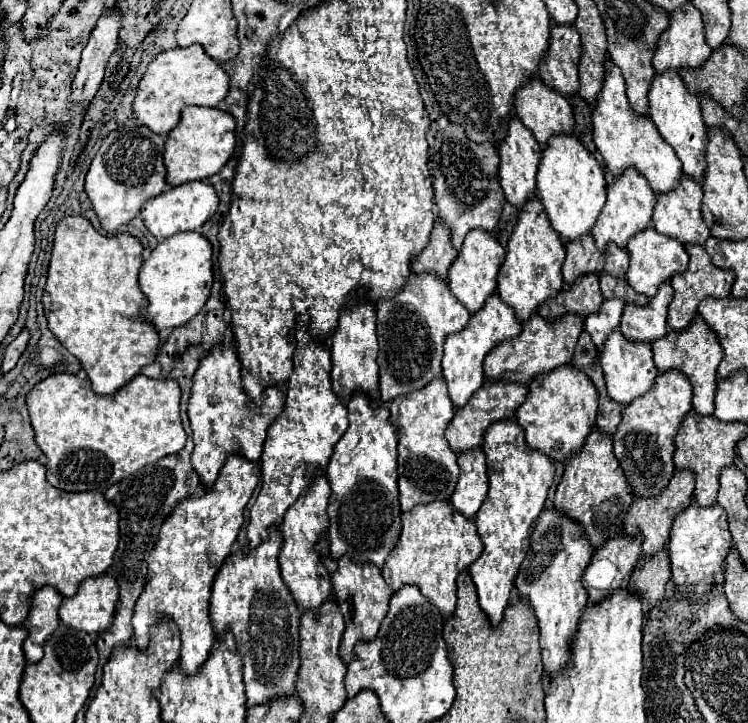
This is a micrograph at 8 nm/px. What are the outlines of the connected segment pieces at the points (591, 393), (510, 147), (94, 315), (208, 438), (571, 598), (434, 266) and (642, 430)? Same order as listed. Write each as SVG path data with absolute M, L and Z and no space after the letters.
M562 365L550 373L540 373L528 387L530 391L526 401L516 409L516 421L526 431L526 443L558 461L570 457L582 447L586 435L596 425L598 397L594 383L586 373L582 373L582 369Z
M512 117L508 121L508 133L502 141L498 141L496 149L500 155L500 173L498 173L500 187L506 195L506 201L520 209L536 193L536 169L540 163L542 149L534 139L534 135L530 133L530 129L526 129L518 117Z
M82 215L64 217L56 225L54 247L48 265L48 281L42 295L44 315L48 319L52 335L82 363L92 383L92 389L98 395L112 395L122 385L126 385L132 377L140 373L144 365L156 359L156 351L160 347L158 331L140 317L146 305L146 297L140 293L138 285L140 265L142 265L142 245L130 233L104 237Z
M214 345L210 353L200 361L194 373L192 395L188 401L188 417L194 437L192 465L200 475L204 487L210 487L218 471L222 469L228 453L240 453L250 461L260 461L266 431L274 417L284 409L284 385L270 385L262 393L260 405L256 405L242 389L240 383L240 361L234 347Z
M556 507L544 509L530 535L530 549L520 565L516 577L516 589L520 597L528 597L540 625L542 663L548 675L568 665L568 643L574 637L580 621L580 613L588 603L588 591L582 585L582 575L592 559L592 545L586 539L584 529L574 519L566 517Z
M436 219L426 249L412 259L412 269L416 273L436 271L440 277L446 279L448 267L452 265L456 253L458 251L450 245L450 229L440 219Z
M662 371L656 375L654 385L644 397L636 397L622 411L622 421L612 435L614 453L624 469L634 495L638 497L654 497L664 489L674 471L674 437L678 433L678 425L682 417L692 409L692 385L686 375L680 371Z

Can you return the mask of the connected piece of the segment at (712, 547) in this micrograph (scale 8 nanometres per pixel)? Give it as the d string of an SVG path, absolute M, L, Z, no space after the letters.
M692 501L672 523L670 531L670 563L672 563L672 583L684 591L690 591L696 597L712 595L710 585L722 575L726 553L732 547L732 535L728 531L726 511L714 503L708 507Z

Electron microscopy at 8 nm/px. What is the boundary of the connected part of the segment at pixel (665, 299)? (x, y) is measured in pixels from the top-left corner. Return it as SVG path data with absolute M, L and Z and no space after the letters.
M666 281L666 285L660 285L654 299L650 297L644 307L626 303L622 313L620 331L630 341L654 341L656 337L664 337L668 333L666 323L666 309L672 301L672 285Z

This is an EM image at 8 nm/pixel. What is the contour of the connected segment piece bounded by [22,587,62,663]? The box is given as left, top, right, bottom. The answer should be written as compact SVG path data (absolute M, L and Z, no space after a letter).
M42 587L32 597L30 613L24 621L28 629L28 637L22 645L26 661L36 663L42 659L42 643L44 639L58 627L58 607L62 603L62 595L54 587Z

